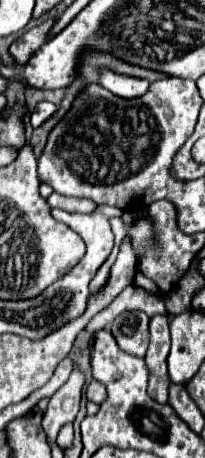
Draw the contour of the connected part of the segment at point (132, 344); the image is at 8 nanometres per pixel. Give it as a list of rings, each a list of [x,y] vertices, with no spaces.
[[[127,311],[115,317],[111,333],[123,351],[143,357],[149,345],[149,322],[143,311]]]

